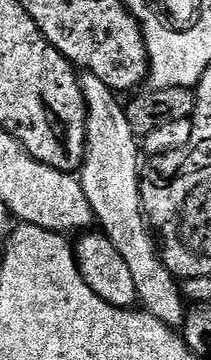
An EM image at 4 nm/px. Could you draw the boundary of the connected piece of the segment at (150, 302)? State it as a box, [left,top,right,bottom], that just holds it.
[79,73,187,328]

